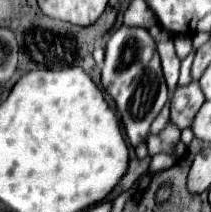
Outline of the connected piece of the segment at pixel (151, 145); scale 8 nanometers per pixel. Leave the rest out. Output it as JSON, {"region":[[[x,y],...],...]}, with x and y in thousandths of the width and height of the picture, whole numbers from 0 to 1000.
{"region":[[[801,580],[773,627],[706,637],[697,646],[697,731],[725,741],[744,722],[791,722],[791,731],[829,722],[829,684],[848,675],[848,627],[858,618],[839,618],[839,599]]]}

